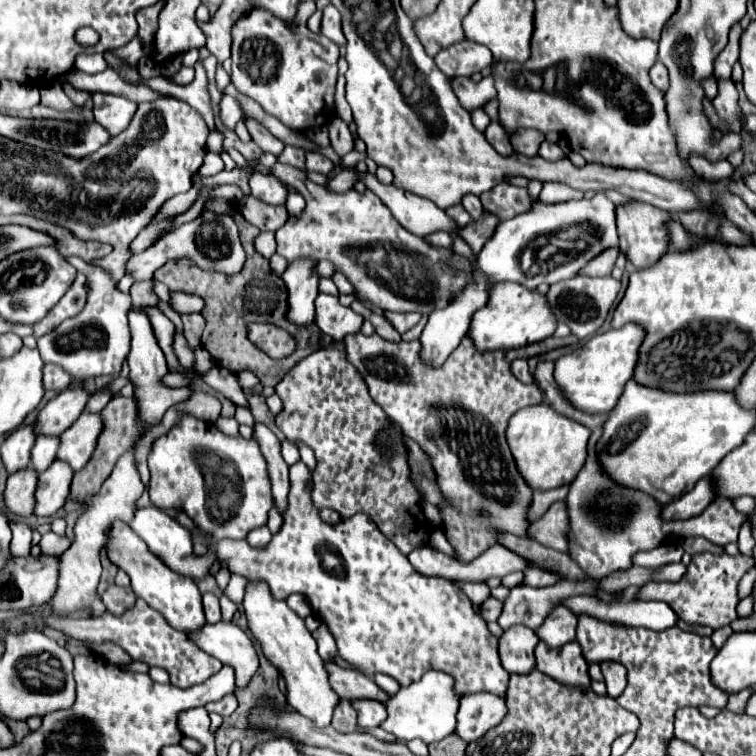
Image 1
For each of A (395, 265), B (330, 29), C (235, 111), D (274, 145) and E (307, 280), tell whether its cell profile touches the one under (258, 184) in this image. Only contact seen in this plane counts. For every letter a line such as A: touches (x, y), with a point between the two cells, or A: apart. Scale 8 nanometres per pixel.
A: touches (280, 179)
B: apart
C: apart
D: apart
E: apart

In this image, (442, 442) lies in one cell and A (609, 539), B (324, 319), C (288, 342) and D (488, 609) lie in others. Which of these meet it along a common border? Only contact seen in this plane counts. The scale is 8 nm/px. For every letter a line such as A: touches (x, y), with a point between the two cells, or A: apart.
A: touches (540, 390)
B: touches (351, 334)
C: apart
D: apart

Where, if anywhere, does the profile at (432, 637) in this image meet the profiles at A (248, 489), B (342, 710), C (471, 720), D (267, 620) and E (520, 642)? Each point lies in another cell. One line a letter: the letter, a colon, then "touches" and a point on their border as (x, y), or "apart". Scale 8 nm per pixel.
A: touches (227, 538)
B: apart
C: touches (484, 691)
D: touches (269, 589)
E: touches (499, 658)

